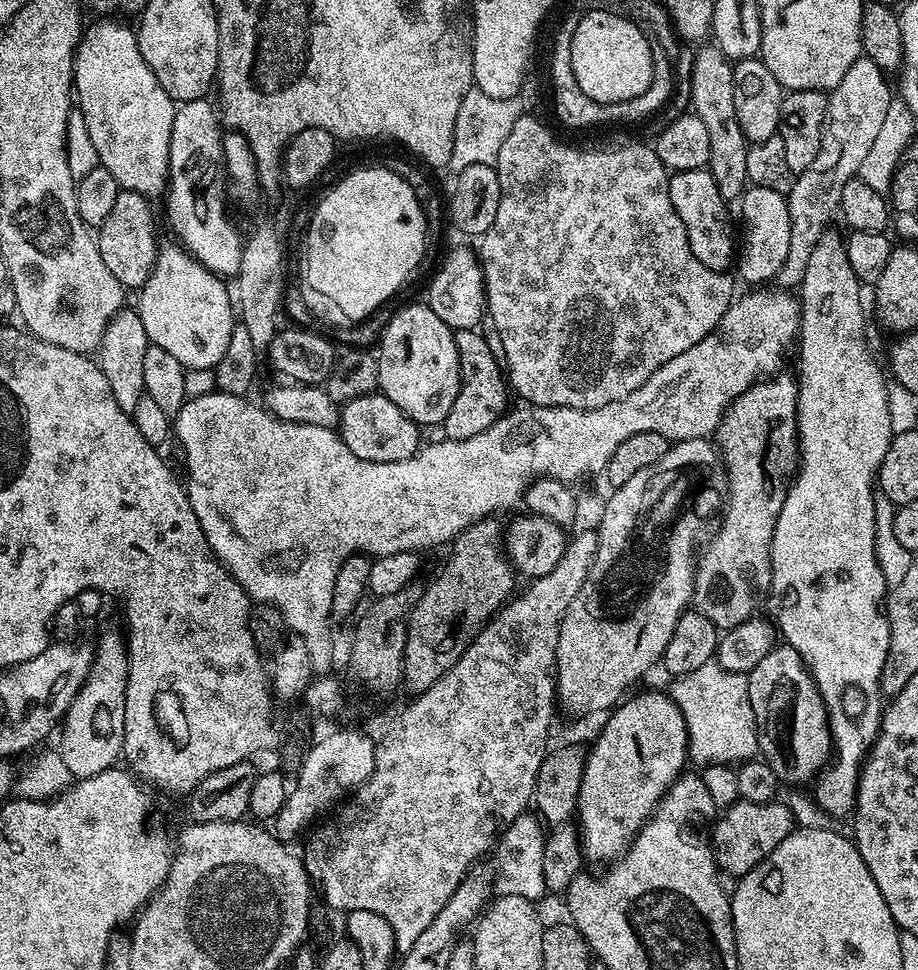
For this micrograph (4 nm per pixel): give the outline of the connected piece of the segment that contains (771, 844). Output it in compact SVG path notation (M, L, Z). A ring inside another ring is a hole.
M738 799L723 809L722 815L715 821L716 829L713 830L712 836L710 835L712 854L716 857L716 866L721 873L737 878L745 876L792 833L792 812L780 803L767 804Z

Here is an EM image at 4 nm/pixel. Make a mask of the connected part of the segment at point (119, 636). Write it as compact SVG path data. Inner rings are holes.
M106 630L95 641L95 658L80 692L68 707L60 726L58 751L69 775L92 777L113 767L121 757L125 740L125 684L128 681L128 650L123 633Z

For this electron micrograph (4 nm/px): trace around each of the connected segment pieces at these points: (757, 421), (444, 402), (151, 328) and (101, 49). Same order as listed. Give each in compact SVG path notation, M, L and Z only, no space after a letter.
M777 374L771 378L761 378L728 407L720 425L714 433L715 443L724 459L724 469L728 471L728 494L726 507L715 529L716 537L707 541L708 549L699 553L696 562L696 585L692 591L695 611L701 612L718 630L734 628L755 617L760 599L769 595L772 587L772 539L782 510L782 502L788 497L788 486L792 483L798 461L800 446L796 434L798 414L797 377Z
M427 303L408 304L405 308L397 307L393 311L384 335L378 341L379 348L379 391L386 398L390 398L390 402L394 402L394 406L398 406L398 410L406 413L416 424L443 425L446 414L450 414L450 406L454 406L454 398L458 398L460 389L460 363L454 329L446 326L446 322L442 322L442 318L438 318L438 314L434 314L434 310L430 310Z
M173 242L159 249L156 253L154 270L150 278L139 289L140 305L138 311L142 318L142 326L146 326L146 334L153 345L163 348L169 354L174 354L185 369L210 368L215 369L223 361L226 350L230 346L230 334L234 327L234 296L223 279L211 272L189 253L179 243Z
M100 18L97 19L97 24L92 24L83 29L82 32L82 39L80 42L79 48L76 49L76 67L74 69L74 100L75 103L78 105L78 111L82 114L82 118L85 119L86 122L86 129L90 132L90 139L92 142L94 142L94 149L97 150L97 158L99 160L99 167L105 168L106 170L110 170L110 174L114 174L114 178L120 183L121 189L123 190L134 190L138 194L142 194L143 196L149 197L149 198L155 198L155 196L158 196L158 198L163 197L165 195L167 186L168 186L168 159L170 158L170 134L172 133L172 127L174 126L174 114L177 110L177 105L174 103L172 96L170 94L166 94L166 90L162 90L162 86L158 82L158 78L154 78L154 70L150 70L150 66L146 66L146 62L142 58L142 50L140 47L136 44L136 33L133 31L133 29L130 27L127 28L127 23L121 22L119 19L116 18Z

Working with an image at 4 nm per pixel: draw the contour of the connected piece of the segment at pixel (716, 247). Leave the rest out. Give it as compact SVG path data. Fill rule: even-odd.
M707 167L672 172L668 177L670 202L674 202L674 210L678 210L678 218L682 218L682 226L686 226L686 238L690 238L690 250L694 250L694 258L715 272L727 273L733 267L734 257L738 252L738 240L732 237L732 224L728 221L729 201L718 194L718 186L708 173Z

